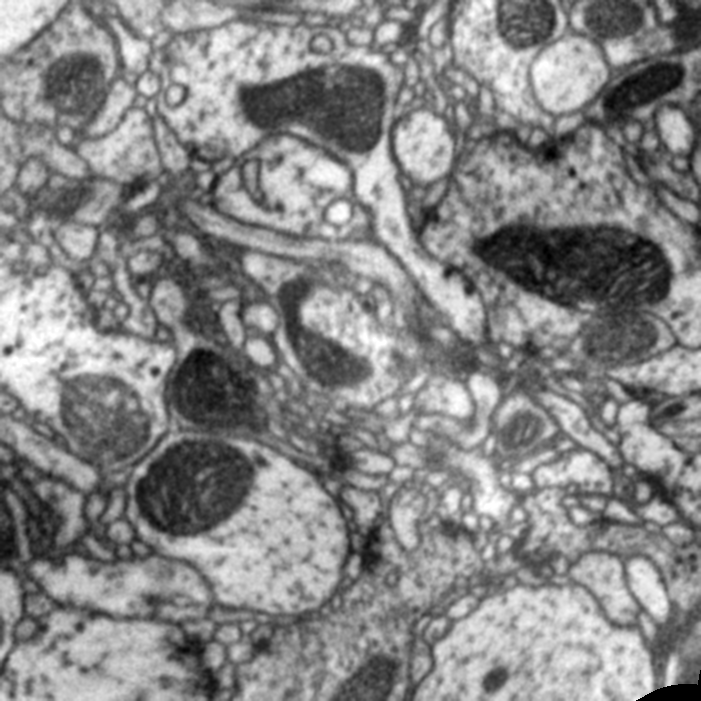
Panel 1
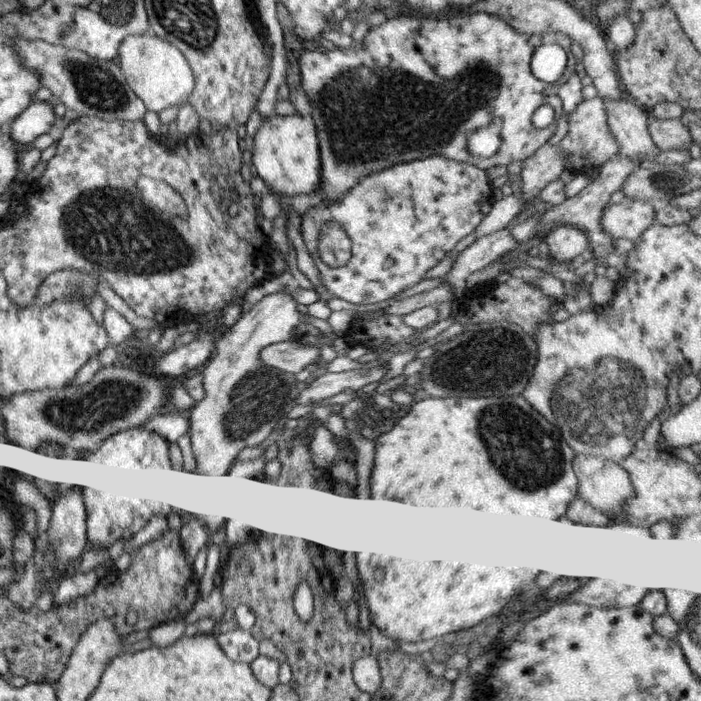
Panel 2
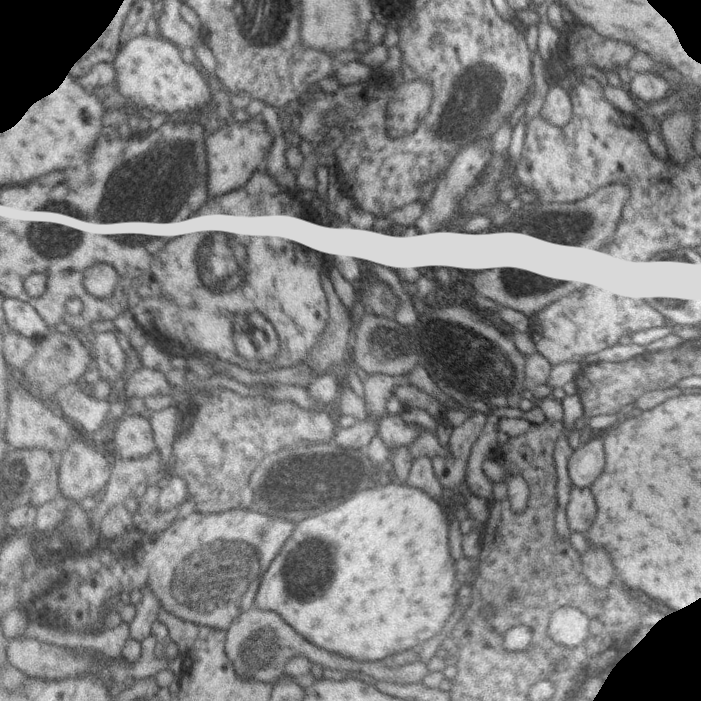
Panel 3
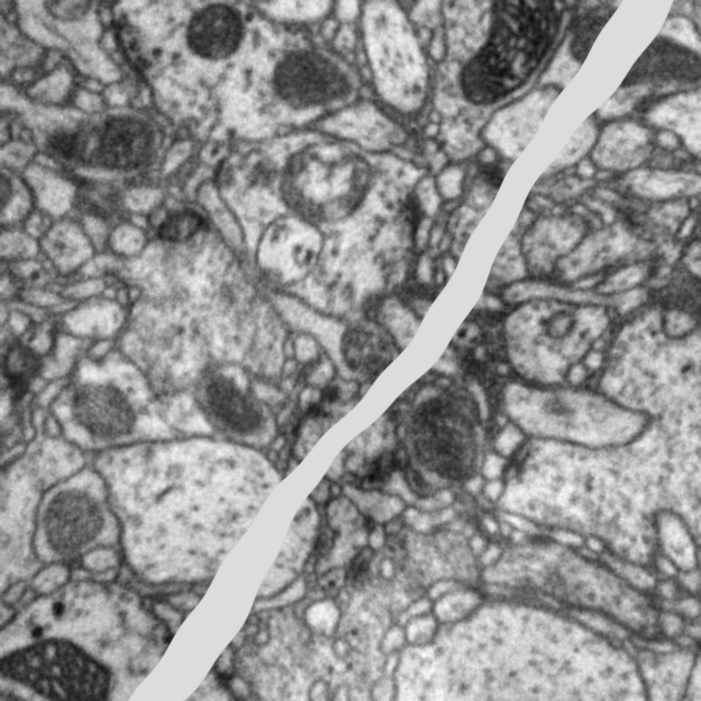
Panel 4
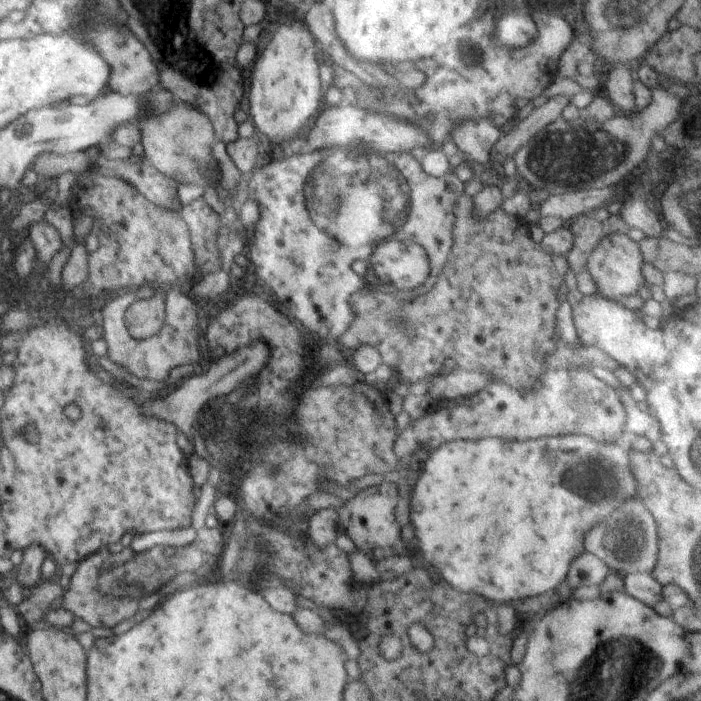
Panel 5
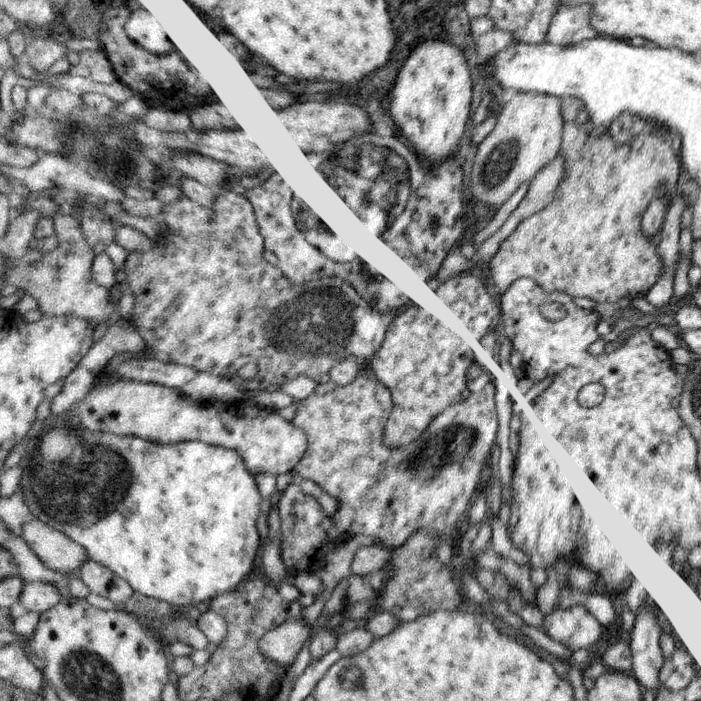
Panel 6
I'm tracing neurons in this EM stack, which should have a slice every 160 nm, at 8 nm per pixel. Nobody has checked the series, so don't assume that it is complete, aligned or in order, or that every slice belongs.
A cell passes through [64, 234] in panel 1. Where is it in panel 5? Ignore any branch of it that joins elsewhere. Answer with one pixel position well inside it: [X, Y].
[615, 267]

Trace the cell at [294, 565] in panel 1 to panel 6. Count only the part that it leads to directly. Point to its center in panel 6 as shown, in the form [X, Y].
[174, 523]

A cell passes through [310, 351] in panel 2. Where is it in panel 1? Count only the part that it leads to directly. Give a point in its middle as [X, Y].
[445, 395]

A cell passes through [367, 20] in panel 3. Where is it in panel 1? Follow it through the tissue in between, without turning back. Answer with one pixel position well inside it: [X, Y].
[571, 73]

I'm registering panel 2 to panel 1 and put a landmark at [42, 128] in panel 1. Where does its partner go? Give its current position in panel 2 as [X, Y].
[679, 121]

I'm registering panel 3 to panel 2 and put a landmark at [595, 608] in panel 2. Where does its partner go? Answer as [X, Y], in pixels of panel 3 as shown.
[315, 700]

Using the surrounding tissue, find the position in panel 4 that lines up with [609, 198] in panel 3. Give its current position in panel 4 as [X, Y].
[654, 419]

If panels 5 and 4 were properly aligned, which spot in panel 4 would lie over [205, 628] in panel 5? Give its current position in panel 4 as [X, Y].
[515, 640]

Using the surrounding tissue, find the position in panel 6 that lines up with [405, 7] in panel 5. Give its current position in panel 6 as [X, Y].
[298, 8]

